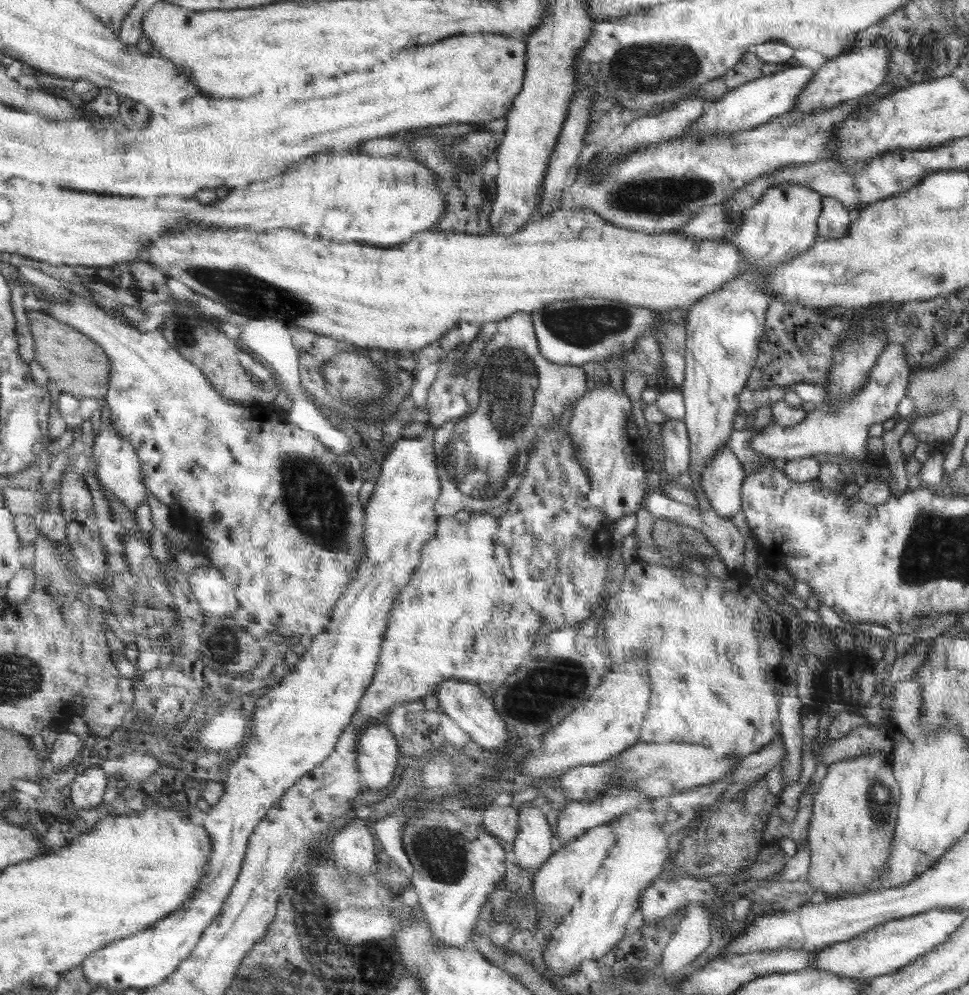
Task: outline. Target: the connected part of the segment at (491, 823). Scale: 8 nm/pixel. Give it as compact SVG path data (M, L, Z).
M488 803L483 806L483 828L488 833L499 837L510 846L519 832L519 808L496 806Z

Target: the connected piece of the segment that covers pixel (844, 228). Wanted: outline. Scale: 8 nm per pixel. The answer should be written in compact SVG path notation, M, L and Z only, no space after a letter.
M824 197L822 214L818 218L818 236L824 239L840 239L849 234L849 210L836 198Z

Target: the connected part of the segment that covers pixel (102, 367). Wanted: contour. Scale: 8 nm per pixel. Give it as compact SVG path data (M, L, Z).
M27 312L30 329L35 339L35 360L46 370L49 380L62 393L72 394L76 399L101 399L110 390L111 359L91 337L78 332L72 325L64 324L48 313Z

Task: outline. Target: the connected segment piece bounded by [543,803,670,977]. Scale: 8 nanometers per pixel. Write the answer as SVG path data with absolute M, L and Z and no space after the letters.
M652 803L634 807L610 821L619 832L618 844L604 860L600 872L590 880L583 893L561 923L551 932L543 950L544 962L554 974L572 974L582 960L596 960L604 956L622 938L628 920L638 910L638 898L662 873L662 866L670 856L666 835L658 826Z

